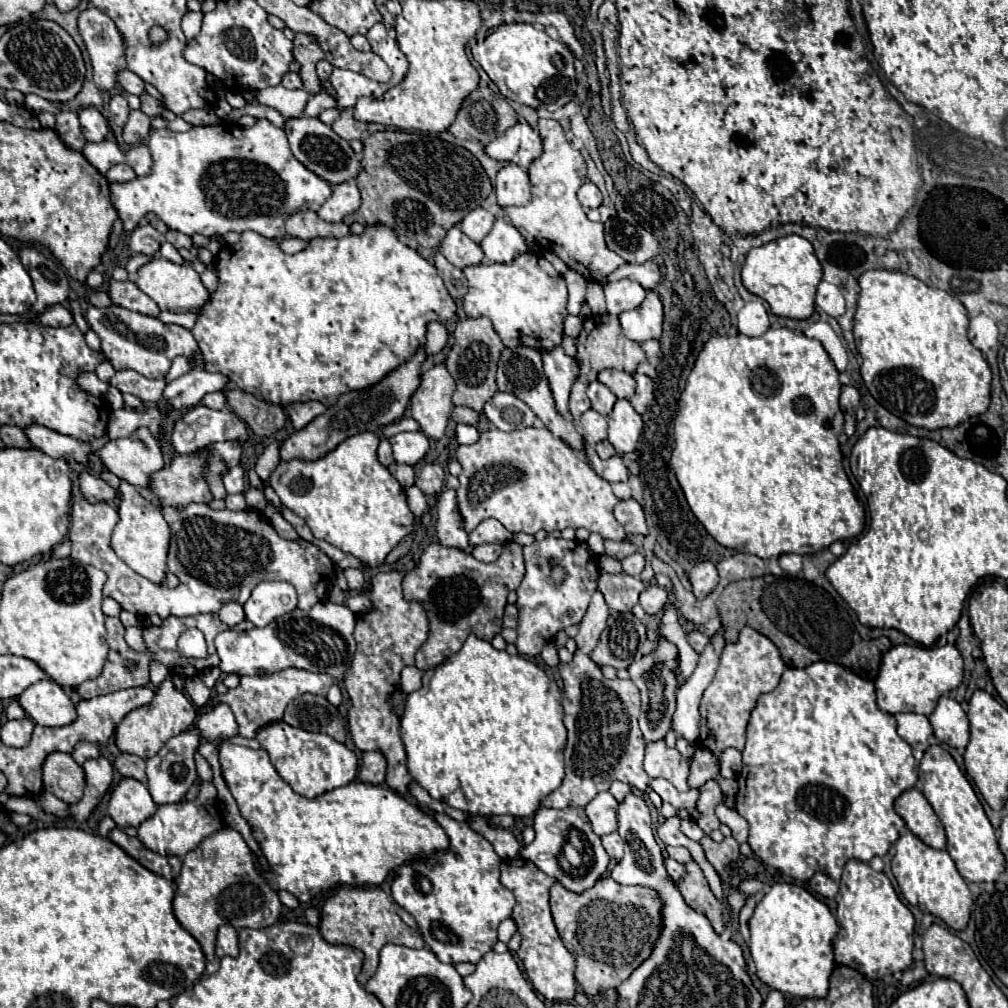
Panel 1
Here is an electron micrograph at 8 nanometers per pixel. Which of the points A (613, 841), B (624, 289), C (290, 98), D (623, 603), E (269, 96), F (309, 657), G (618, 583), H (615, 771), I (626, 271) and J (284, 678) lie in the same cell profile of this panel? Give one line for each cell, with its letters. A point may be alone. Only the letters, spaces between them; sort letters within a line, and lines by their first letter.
A
B
C E
D G
F
H
I
J

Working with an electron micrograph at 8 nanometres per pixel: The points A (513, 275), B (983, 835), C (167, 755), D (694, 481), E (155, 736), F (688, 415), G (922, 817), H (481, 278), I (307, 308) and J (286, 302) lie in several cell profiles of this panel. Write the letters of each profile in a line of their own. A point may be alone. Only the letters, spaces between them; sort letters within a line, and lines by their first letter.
A H
B
C
D F
E
G
I J

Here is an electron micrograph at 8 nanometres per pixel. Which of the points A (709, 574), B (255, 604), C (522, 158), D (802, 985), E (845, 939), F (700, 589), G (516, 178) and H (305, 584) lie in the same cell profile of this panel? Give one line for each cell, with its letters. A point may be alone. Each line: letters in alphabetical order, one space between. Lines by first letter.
A F
B
C
D
E
G
H

